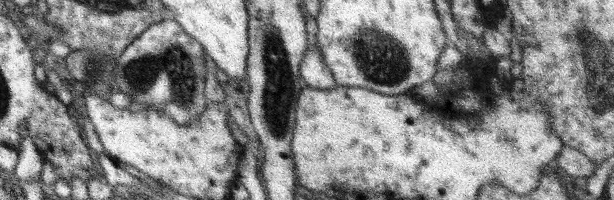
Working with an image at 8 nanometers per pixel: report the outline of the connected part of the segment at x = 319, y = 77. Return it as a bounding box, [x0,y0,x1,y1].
[300,44,337,90]

